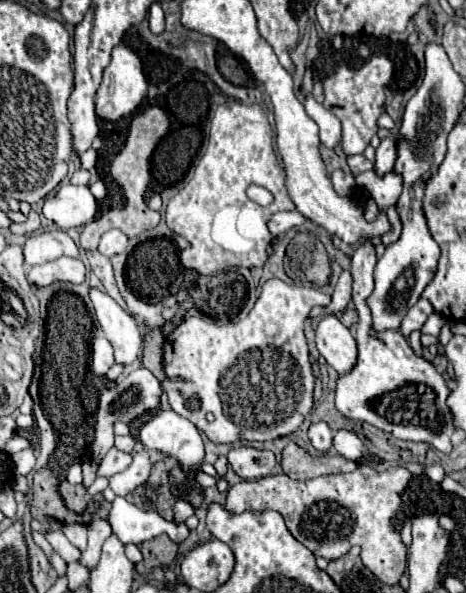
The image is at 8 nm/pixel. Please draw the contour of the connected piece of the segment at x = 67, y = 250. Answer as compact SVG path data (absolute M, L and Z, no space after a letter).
M57 229L57 231L43 231L27 237L23 245L23 255L27 265L39 265L39 263L53 261L61 255L79 259L79 249L75 241L67 235L67 231Z

